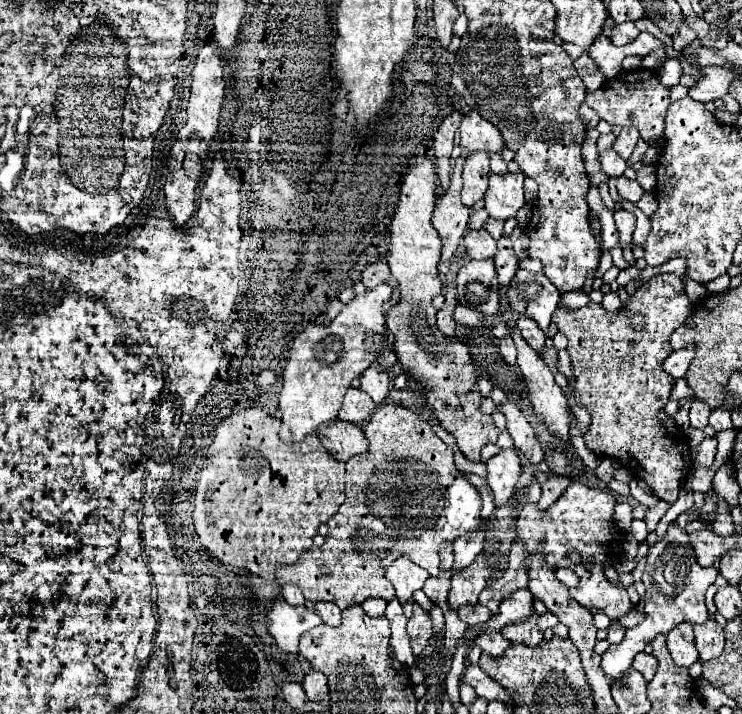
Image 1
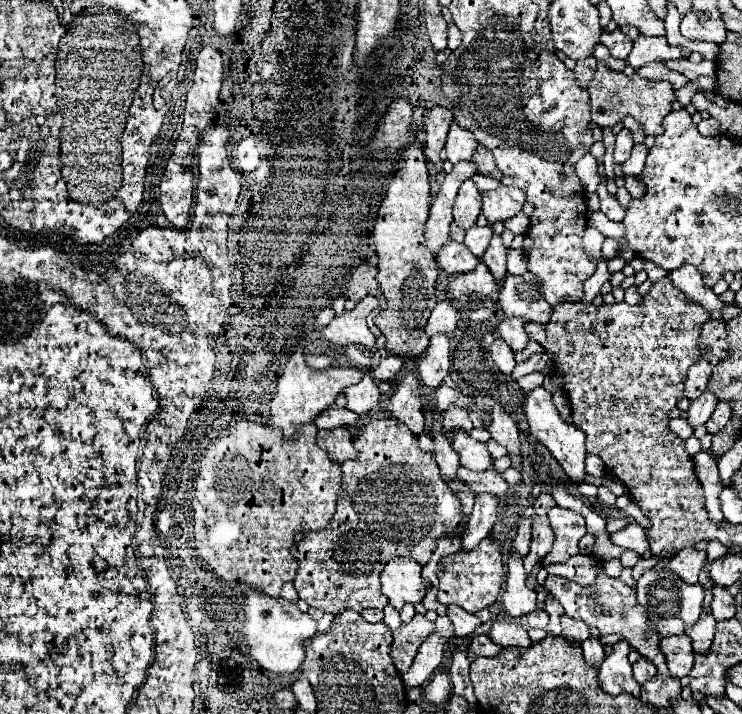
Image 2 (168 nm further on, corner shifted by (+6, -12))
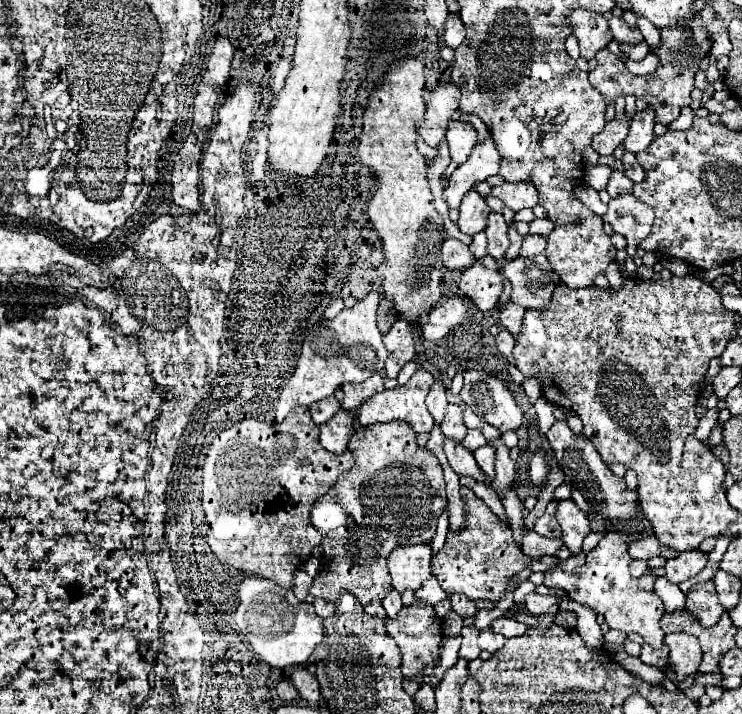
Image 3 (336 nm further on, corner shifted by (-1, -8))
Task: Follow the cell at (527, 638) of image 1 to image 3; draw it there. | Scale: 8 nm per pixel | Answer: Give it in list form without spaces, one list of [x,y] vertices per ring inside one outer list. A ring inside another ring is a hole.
[[[498,618],[492,622],[490,626],[494,632],[502,634],[504,638],[514,638],[514,636],[524,636],[526,632],[526,624],[520,624],[514,618]]]

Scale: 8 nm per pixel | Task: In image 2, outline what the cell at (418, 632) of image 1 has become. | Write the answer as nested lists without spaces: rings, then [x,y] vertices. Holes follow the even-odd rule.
[[[415,614],[409,624],[403,624],[397,632],[393,632],[391,658],[399,672],[407,672],[411,668],[421,642],[433,632],[433,628],[433,622],[429,622],[423,614]]]

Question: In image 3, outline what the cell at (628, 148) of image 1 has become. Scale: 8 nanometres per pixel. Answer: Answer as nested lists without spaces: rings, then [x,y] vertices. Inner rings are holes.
[[[652,106],[644,108],[642,112],[636,112],[630,124],[628,138],[624,140],[624,148],[634,154],[646,150],[654,138],[654,124],[656,124],[656,114]]]

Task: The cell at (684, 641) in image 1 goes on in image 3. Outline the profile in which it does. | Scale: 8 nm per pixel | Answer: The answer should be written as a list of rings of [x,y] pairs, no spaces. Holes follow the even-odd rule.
[[[678,632],[678,634],[666,634],[664,640],[670,646],[668,664],[678,680],[686,680],[688,676],[694,676],[698,672],[698,666],[702,662],[702,650],[696,636]]]

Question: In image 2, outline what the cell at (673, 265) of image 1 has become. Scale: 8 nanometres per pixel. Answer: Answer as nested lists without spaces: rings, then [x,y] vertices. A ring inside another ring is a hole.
[[[681,266],[667,274],[667,278],[673,282],[675,288],[679,288],[691,302],[703,306],[705,310],[721,310],[725,304],[719,300],[719,296],[713,294],[713,290],[705,288],[701,284],[701,274],[693,266]]]

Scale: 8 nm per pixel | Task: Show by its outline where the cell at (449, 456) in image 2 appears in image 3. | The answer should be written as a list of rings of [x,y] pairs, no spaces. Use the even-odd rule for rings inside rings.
[[[448,404],[446,408],[446,416],[444,416],[444,422],[442,422],[442,432],[448,436],[448,438],[454,438],[456,442],[464,440],[466,436],[466,424],[464,424],[464,408],[462,406],[456,406],[456,404]]]

